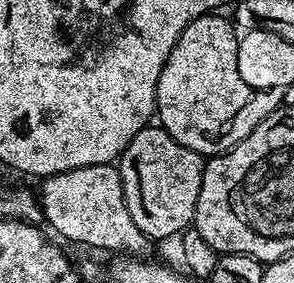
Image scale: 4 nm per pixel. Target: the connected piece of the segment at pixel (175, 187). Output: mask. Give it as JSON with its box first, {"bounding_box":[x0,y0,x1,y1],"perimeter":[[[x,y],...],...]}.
{"bounding_box":[119,126,203,241],"perimeter":[[[147,126],[125,147],[119,157],[119,167],[127,210],[131,210],[131,222],[135,222],[150,241],[176,237],[192,225],[203,167],[202,157],[196,152],[175,142],[164,128]]]}

